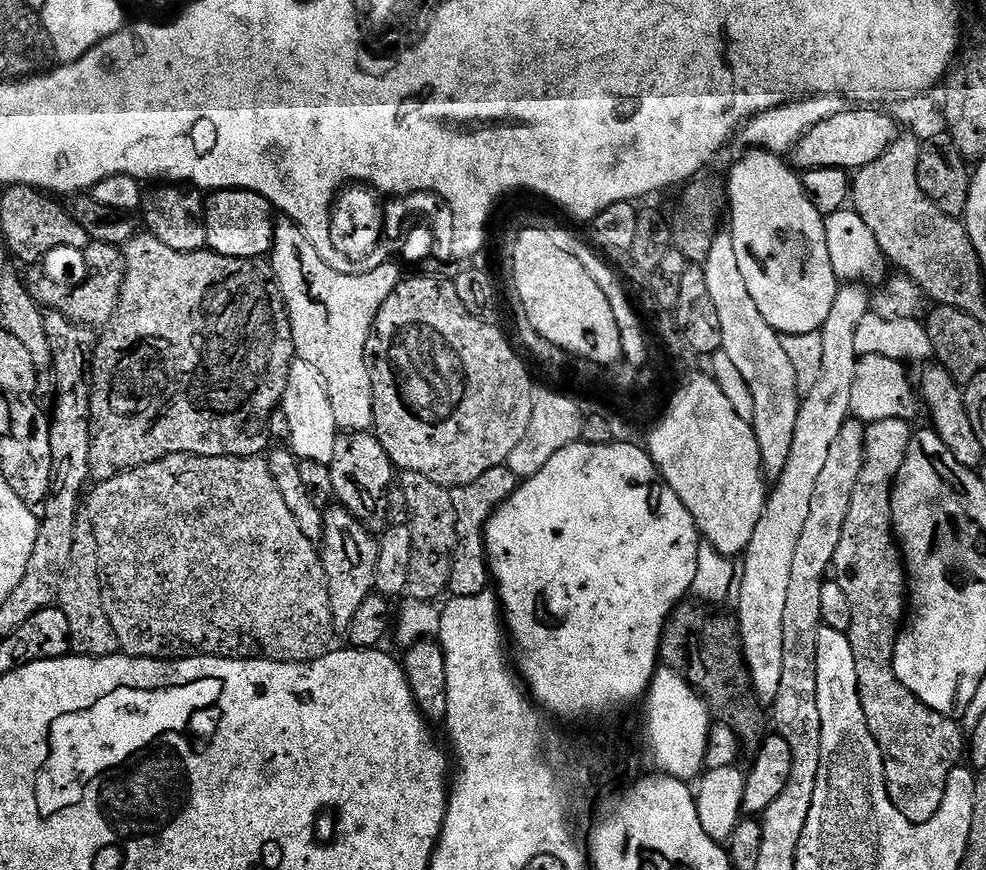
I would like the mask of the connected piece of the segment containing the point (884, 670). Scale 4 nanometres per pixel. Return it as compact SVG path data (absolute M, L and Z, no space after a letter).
M896 418L886 419L882 422L874 422L865 427L862 470L858 474L858 482L854 486L854 498L850 498L850 510L846 513L846 522L842 525L842 538L838 538L838 550L834 550L831 571L834 573L834 581L845 595L845 602L847 604L846 618L852 623L849 628L846 628L846 635L850 642L850 650L854 650L854 665L857 671L857 690L860 695L862 712L865 714L866 726L869 727L870 734L873 735L875 742L881 748L881 754L885 758L885 784L888 797L892 805L898 810L898 814L902 814L902 818L906 818L911 824L925 824L926 822L930 822L930 818L934 818L934 814L938 814L938 806L942 806L946 782L950 778L952 771L961 763L962 753L966 748L966 736L965 733L960 733L960 728L956 725L959 723L953 717L943 716L934 710L930 710L917 696L910 694L910 690L906 690L906 686L902 686L898 682L898 678L894 674L894 666L892 665L894 662L896 638L899 636L900 629L906 620L906 569L902 559L902 553L898 547L898 541L892 531L892 487L896 484L898 474L902 470L902 462L906 462L906 450L910 446L914 435L914 428L912 427L913 425L909 421L898 420Z

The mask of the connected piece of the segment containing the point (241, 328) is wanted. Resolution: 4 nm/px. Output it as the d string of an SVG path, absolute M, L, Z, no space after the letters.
M137 234L133 236L129 244L123 245L122 251L124 253L124 285L122 286L122 294L118 302L118 310L116 311L116 316L110 321L107 328L99 333L100 341L97 342L96 348L94 344L94 351L90 356L91 479L96 482L109 480L118 474L129 472L132 468L141 468L150 462L158 462L162 458L173 456L174 454L186 454L187 456L260 456L261 453L269 447L270 437L268 423L270 422L270 416L274 413L276 408L281 407L284 395L286 394L286 382L290 378L292 365L297 359L294 338L292 337L292 327L290 326L290 318L288 317L288 307L284 305L284 295L280 293L280 286L276 283L276 275L272 272L271 263L265 262L263 259L243 260L242 258L230 258L229 256L223 256L211 250L201 250L199 252L179 252L178 250L170 250L170 246L166 246L166 242L158 242L158 238L154 238L150 234Z

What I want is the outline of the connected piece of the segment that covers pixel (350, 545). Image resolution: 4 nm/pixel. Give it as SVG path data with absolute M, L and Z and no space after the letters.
M335 507L324 512L322 559L330 590L332 627L336 630L347 630L350 622L354 622L354 614L358 614L358 606L362 606L362 602L366 602L366 598L373 595L376 586L374 570L378 566L378 540L365 524L348 513L347 508Z

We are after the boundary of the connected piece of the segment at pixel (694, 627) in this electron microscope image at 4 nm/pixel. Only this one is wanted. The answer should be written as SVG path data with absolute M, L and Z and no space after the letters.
M681 602L668 617L660 639L660 660L686 681L703 703L740 702L744 694L756 694L744 660L744 643L735 615L723 616L704 602Z

